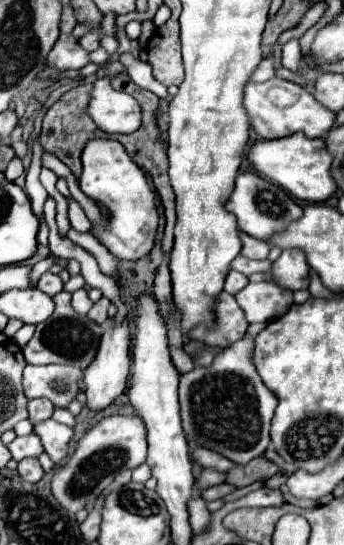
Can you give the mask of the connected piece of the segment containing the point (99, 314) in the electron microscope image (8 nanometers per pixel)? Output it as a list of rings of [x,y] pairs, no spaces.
[[[102,297],[100,301],[96,301],[96,303],[92,305],[92,309],[88,311],[88,317],[90,317],[90,319],[94,319],[96,323],[104,325],[104,323],[108,321],[108,315],[106,315],[106,309],[108,309],[108,305],[110,305],[110,301],[108,301],[106,297]]]

